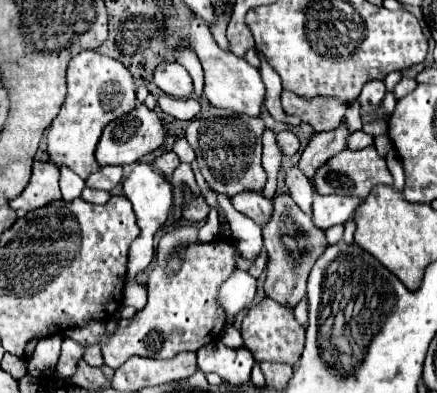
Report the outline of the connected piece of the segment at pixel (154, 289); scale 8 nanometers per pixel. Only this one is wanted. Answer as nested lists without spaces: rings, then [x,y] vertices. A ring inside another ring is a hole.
[[[167,234],[159,242],[157,262],[155,268],[149,274],[147,288],[149,288],[149,300],[147,306],[137,312],[129,320],[121,320],[113,334],[107,336],[105,322],[87,322],[83,328],[75,326],[65,330],[65,336],[73,338],[75,342],[81,342],[81,346],[99,344],[105,364],[109,368],[119,368],[129,360],[131,356],[143,356],[143,358],[173,358],[179,352],[191,350],[197,352],[199,348],[207,346],[213,340],[215,328],[217,334],[225,328],[225,314],[219,306],[217,292],[219,286],[229,278],[229,274],[235,270],[235,246],[231,242],[215,240],[209,244],[193,244],[187,250],[181,250],[183,268],[173,276],[167,278],[163,272],[165,260],[169,256],[171,248],[167,244]]]

